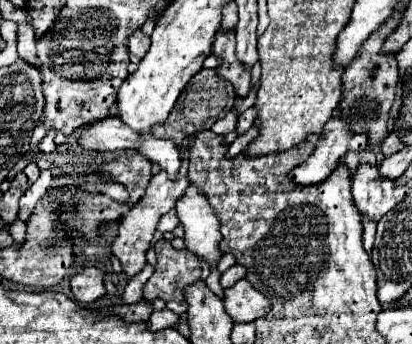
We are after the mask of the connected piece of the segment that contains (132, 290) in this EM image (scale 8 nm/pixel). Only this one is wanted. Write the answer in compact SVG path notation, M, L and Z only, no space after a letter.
M146 264L134 278L128 280L128 284L126 284L122 294L122 298L124 298L126 304L134 304L134 302L140 302L142 300L142 286L152 276L152 270L154 268L150 264Z

